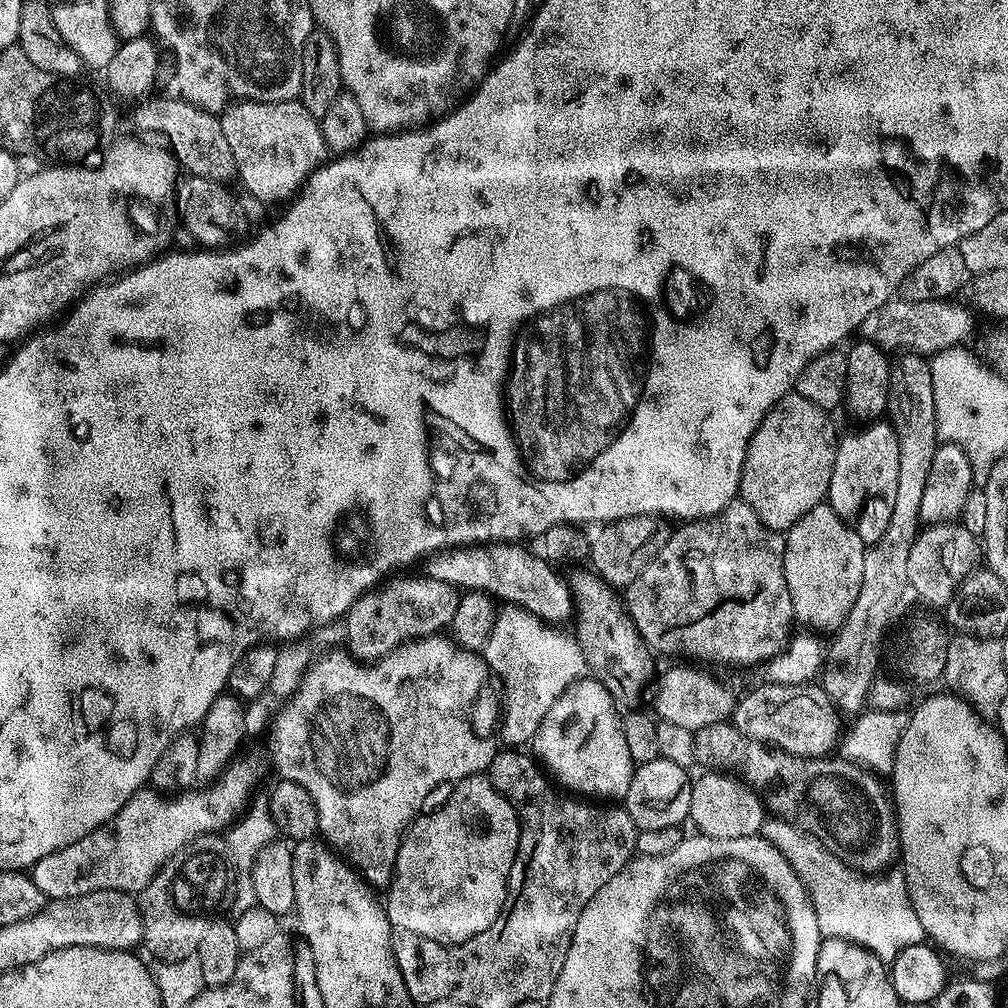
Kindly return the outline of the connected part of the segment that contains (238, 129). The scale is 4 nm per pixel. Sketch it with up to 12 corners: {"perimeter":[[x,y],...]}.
{"perimeter":[[299,99],[242,100],[222,134],[256,200],[291,201],[329,155]]}

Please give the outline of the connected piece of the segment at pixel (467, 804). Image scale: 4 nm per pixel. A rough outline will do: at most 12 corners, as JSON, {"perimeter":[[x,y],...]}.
{"perimeter":[[455,781],[400,842],[393,928],[439,944],[506,902],[516,808]]}

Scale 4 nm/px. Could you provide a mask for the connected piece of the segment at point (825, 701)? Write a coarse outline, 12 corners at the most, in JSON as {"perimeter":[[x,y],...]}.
{"perimeter":[[819,683],[737,699],[742,734],[802,758],[837,751],[842,713]]}

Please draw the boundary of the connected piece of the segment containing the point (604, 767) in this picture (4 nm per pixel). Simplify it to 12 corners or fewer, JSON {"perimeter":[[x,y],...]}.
{"perimeter":[[599,680],[546,710],[531,755],[561,789],[623,801],[634,765]]}

